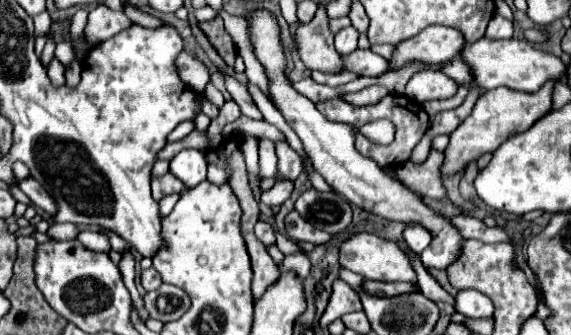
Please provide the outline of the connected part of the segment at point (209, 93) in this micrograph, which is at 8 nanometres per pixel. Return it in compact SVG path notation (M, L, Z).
M208 82L208 84L206 84L206 88L204 88L204 96L206 96L206 100L208 100L208 102L212 102L212 104L214 104L214 106L218 106L218 108L224 104L224 96L214 88L214 84L212 84L212 82Z

